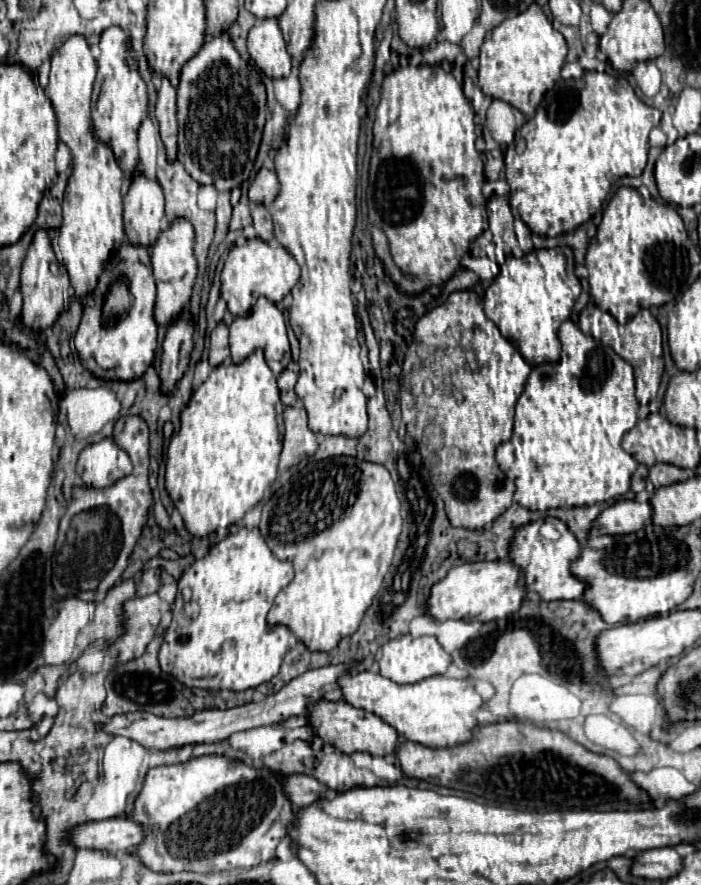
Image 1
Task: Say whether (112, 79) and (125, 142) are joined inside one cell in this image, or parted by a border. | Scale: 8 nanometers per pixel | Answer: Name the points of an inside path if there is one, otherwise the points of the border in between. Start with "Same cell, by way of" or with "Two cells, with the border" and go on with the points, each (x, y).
Same cell, by way of (121, 111)

